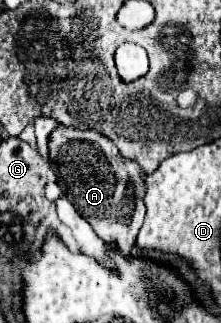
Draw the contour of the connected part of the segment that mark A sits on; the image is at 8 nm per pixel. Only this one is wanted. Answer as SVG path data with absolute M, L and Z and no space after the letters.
M55 127L49 139L49 157L57 171L57 185L73 203L77 213L101 235L105 243L117 245L125 259L131 259L137 233L145 217L145 173L137 163L121 159L115 143L99 131Z

